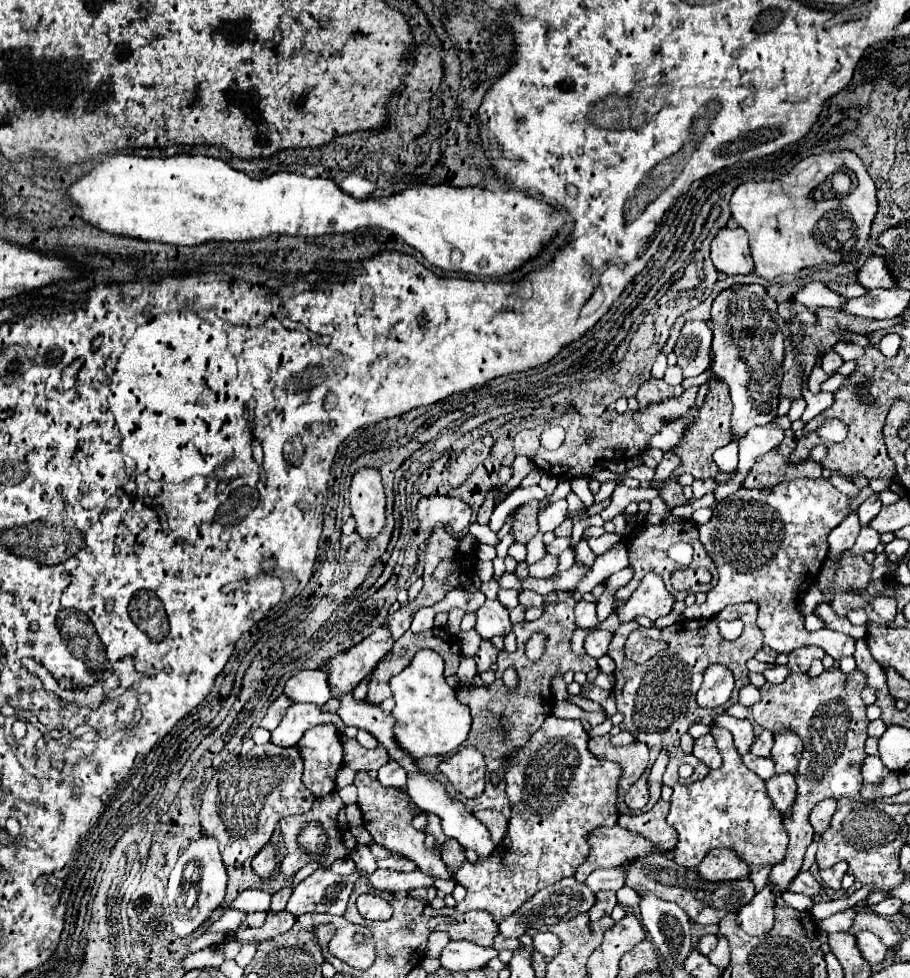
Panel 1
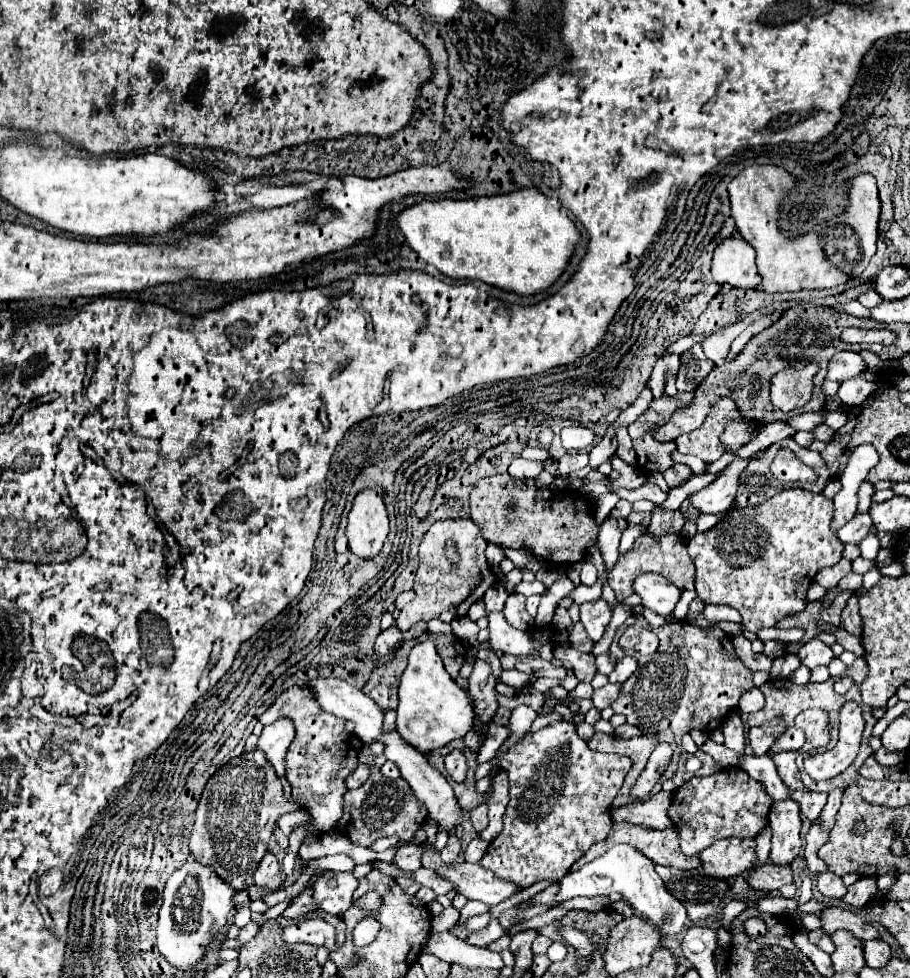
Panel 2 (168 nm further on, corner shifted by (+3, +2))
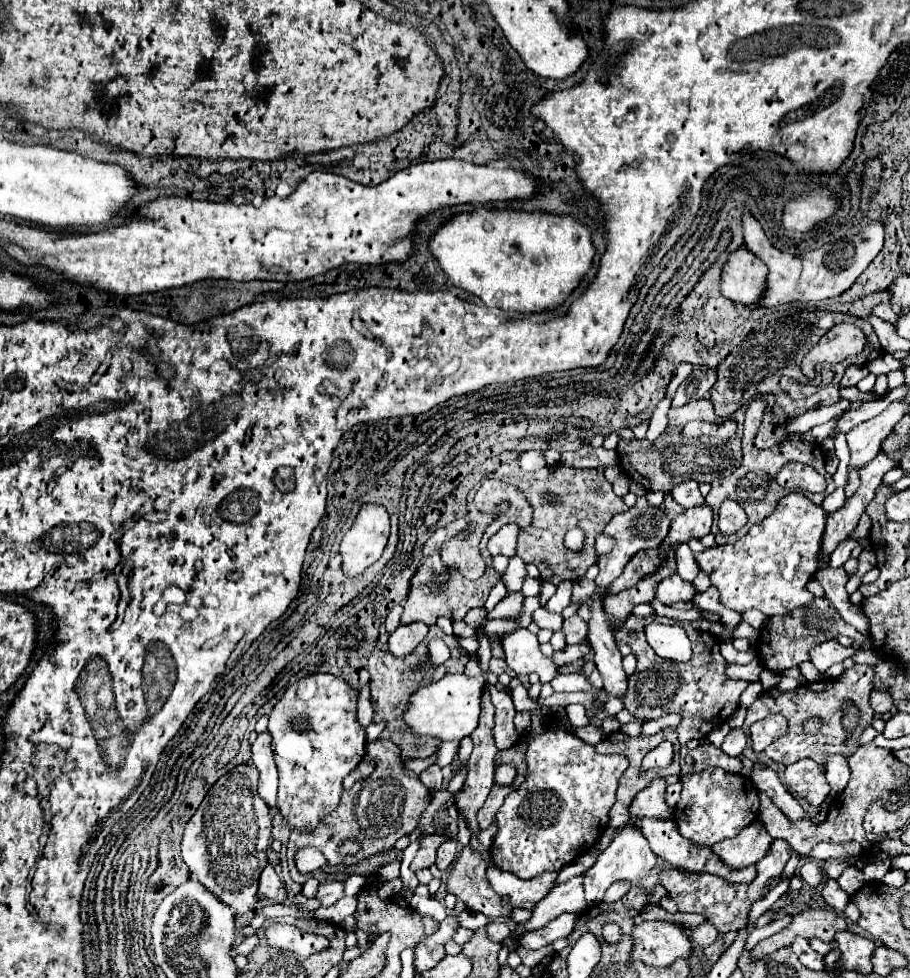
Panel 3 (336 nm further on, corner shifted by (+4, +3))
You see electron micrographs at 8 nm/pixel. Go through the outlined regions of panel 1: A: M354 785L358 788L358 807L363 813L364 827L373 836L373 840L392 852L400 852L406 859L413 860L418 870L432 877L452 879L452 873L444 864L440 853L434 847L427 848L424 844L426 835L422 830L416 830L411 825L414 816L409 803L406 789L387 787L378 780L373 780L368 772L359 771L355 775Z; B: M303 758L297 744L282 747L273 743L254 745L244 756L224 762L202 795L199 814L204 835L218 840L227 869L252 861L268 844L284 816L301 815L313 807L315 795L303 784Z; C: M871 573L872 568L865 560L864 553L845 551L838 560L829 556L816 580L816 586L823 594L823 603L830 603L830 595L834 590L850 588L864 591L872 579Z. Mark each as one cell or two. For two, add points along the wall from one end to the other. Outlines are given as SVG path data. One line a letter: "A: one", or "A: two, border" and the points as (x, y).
A: one
B: one
C: one

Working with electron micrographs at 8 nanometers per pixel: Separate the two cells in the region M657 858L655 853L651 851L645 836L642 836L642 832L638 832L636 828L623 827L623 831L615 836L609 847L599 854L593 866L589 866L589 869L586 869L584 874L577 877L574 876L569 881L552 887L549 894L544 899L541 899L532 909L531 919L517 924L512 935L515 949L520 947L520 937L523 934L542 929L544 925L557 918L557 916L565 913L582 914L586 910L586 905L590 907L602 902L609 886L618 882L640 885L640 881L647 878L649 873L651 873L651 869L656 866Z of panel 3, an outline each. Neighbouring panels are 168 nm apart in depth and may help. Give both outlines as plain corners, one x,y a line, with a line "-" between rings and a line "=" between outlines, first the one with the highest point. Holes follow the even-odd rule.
623,827
623,831
615,836
609,847
599,854
593,866
589,866
581,875
585,905
590,907
602,902
608,887
618,882
640,885
640,881
647,878
651,869
656,866
657,858
642,832
638,832
636,828
=
577,876
552,887
549,894
532,909
531,919
517,924
512,940
515,949
520,947
520,937
528,932
537,931
552,919
565,913
582,914
586,910
582,876

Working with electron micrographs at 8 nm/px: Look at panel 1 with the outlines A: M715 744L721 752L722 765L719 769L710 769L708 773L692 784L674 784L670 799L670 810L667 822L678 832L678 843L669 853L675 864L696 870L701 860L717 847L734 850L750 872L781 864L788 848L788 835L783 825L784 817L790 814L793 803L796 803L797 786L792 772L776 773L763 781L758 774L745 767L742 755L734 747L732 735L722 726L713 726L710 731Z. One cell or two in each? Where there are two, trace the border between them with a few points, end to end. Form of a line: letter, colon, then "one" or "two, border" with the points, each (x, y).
A: two, border (764, 781), (765, 791), (773, 806), (784, 816)

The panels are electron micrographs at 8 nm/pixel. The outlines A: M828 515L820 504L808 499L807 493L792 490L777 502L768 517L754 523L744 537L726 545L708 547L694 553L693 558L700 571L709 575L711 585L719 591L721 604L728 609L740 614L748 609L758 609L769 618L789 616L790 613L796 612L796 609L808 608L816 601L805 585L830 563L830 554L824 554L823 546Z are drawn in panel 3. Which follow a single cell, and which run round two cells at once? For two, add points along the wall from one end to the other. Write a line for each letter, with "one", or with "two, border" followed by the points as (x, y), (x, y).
A: one

